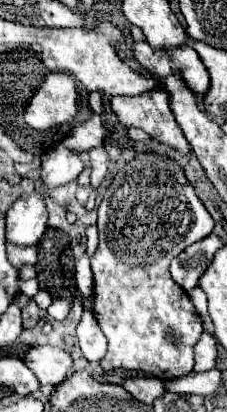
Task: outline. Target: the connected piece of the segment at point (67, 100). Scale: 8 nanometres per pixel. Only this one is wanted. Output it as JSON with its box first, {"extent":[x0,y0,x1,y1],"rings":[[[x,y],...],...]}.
{"extent":[25,73,77,129],"rings":[[[51,73],[25,109],[25,121],[33,129],[51,129],[77,115],[77,89],[67,73]]]}

